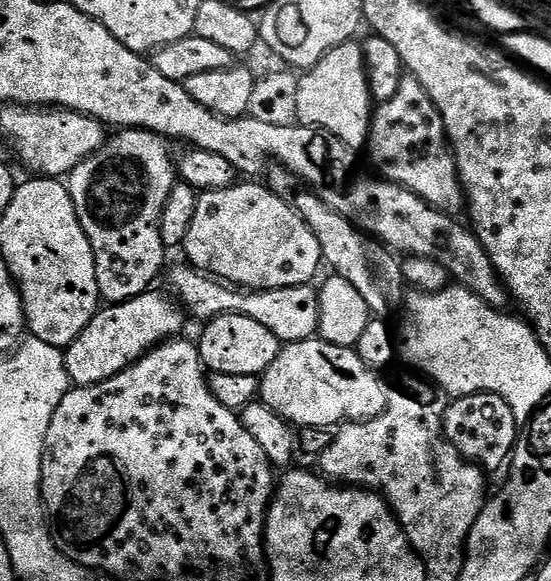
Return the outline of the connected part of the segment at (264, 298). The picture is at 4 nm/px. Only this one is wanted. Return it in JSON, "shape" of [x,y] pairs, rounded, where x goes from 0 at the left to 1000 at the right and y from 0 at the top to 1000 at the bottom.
{"shape":[[[330,454],[330,458],[318,460],[314,466],[310,465],[305,466],[305,472],[309,470],[307,485],[314,491],[316,501],[312,499],[312,504],[319,508],[330,528],[348,546],[352,540],[354,546],[365,547],[363,551],[377,551],[381,547],[394,547],[401,540],[456,544],[456,551],[470,551],[470,558],[477,558],[477,565],[492,565],[492,571],[499,571],[499,578],[512,592],[519,589],[555,587],[577,573],[575,559],[579,558],[583,508],[566,491],[499,496],[497,499],[441,499],[425,496],[374,472],[372,466],[358,465],[341,454]]]}

